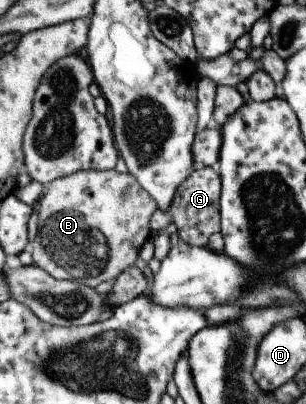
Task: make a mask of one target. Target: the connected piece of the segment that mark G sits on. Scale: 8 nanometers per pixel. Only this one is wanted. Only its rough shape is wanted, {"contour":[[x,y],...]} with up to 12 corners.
{"contour":[[193,170],[170,211],[180,241],[221,233],[221,174]]}

